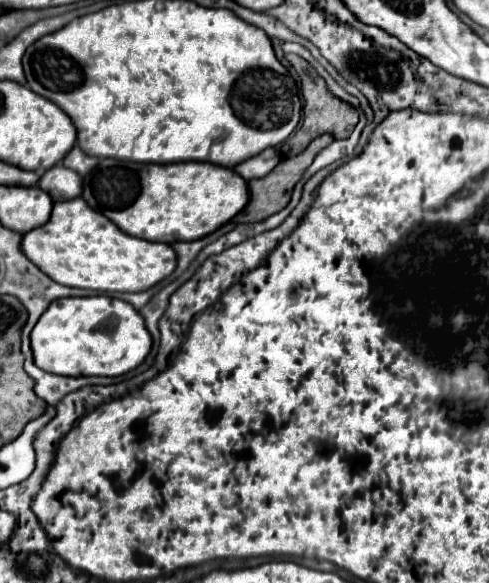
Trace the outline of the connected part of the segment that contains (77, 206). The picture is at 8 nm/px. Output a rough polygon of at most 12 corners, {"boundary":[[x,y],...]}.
{"boundary":[[81,198],[55,202],[21,252],[51,280],[143,292],[169,244],[121,232]]}

